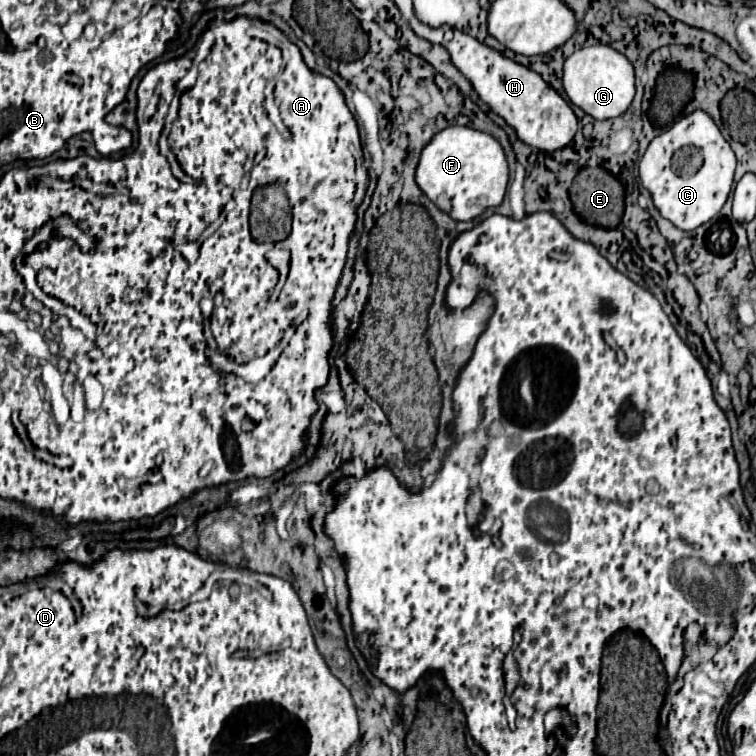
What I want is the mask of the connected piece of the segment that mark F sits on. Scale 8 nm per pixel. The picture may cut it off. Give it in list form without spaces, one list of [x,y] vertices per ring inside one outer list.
[[[449,126],[437,132],[423,148],[415,170],[415,184],[453,220],[473,220],[483,210],[499,206],[509,180],[501,144],[485,132],[467,126]]]

